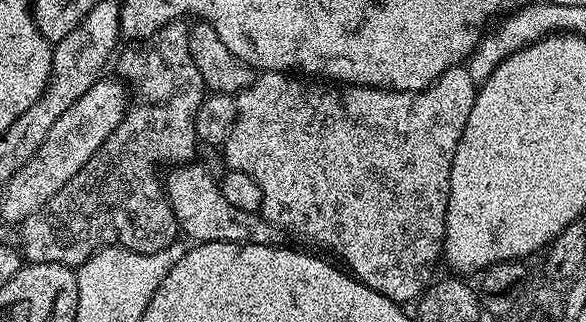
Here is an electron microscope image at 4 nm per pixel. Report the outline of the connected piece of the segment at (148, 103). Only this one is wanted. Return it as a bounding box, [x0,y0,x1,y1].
[19,23,207,266]

